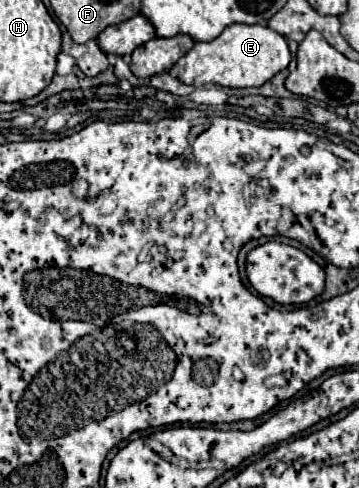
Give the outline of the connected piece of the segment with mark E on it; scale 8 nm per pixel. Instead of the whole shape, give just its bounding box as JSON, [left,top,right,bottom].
[177,23,292,87]

